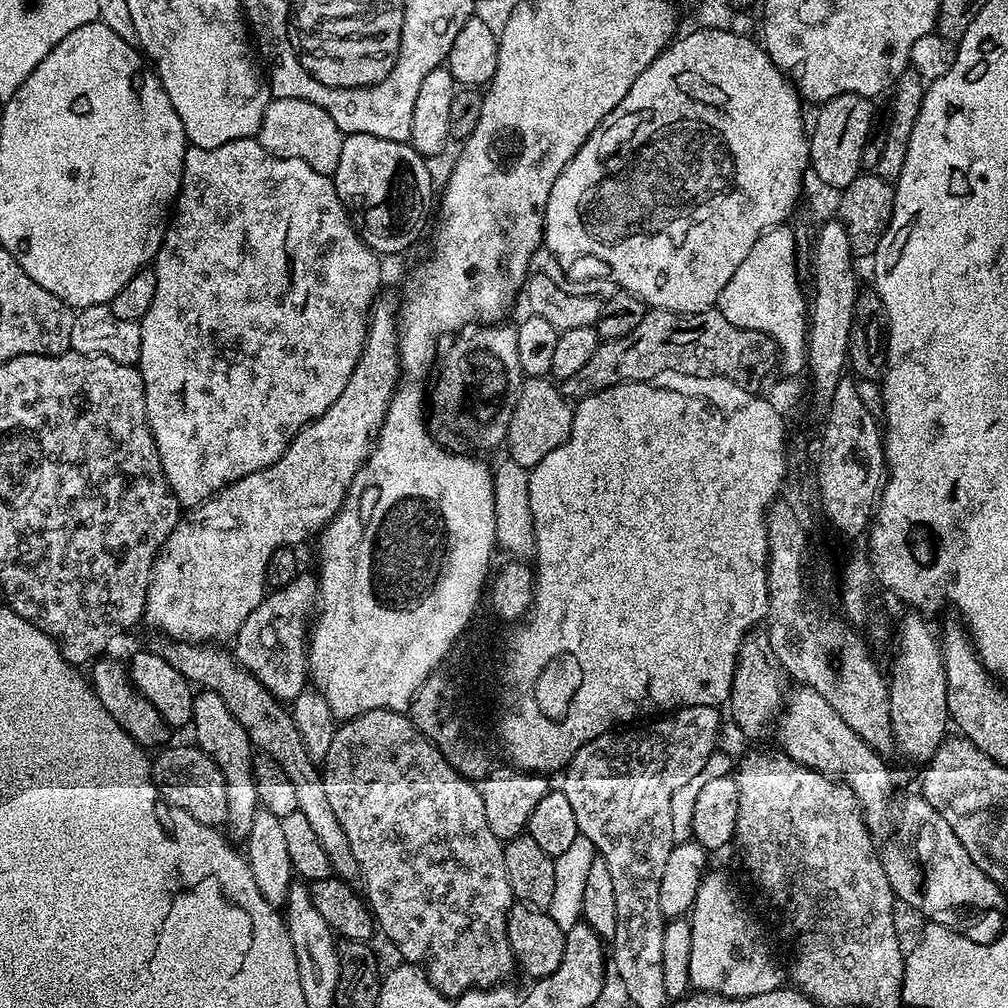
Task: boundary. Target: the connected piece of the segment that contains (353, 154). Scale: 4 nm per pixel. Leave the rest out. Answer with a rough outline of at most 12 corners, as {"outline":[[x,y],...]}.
{"outline":[[345,135],[336,193],[373,252],[404,252],[434,200],[411,143]]}

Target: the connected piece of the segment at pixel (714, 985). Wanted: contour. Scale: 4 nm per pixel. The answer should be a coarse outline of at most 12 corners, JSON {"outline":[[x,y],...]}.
{"outline":[[722,873],[700,881],[690,923],[695,991],[782,987]]}

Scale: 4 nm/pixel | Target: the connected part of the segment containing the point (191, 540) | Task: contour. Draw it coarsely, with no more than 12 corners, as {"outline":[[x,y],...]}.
{"outline":[[394,304],[278,462],[181,515],[143,623],[231,641],[338,514],[401,376]]}

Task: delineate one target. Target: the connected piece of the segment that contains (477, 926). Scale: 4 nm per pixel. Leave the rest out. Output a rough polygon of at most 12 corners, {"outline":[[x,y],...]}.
{"outline":[[403,712],[322,775],[377,929],[446,997],[517,971],[482,794]]}

